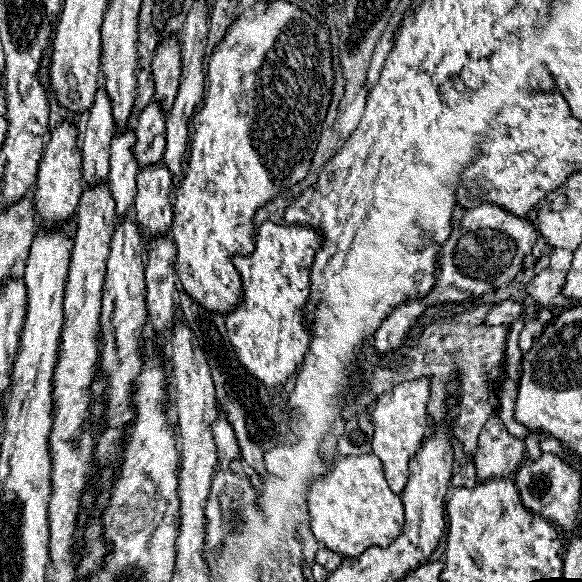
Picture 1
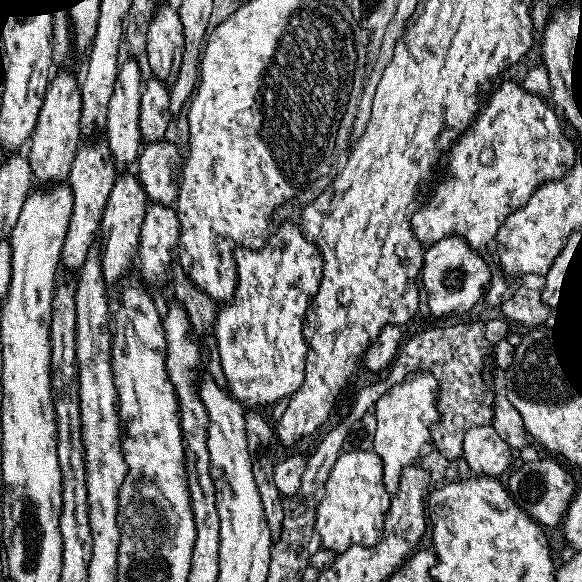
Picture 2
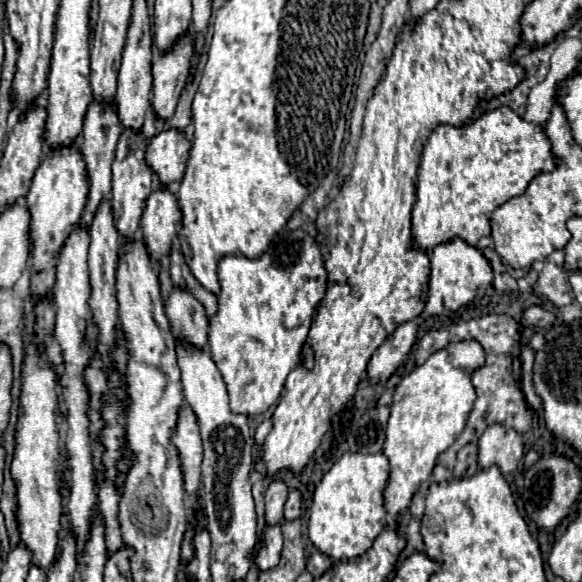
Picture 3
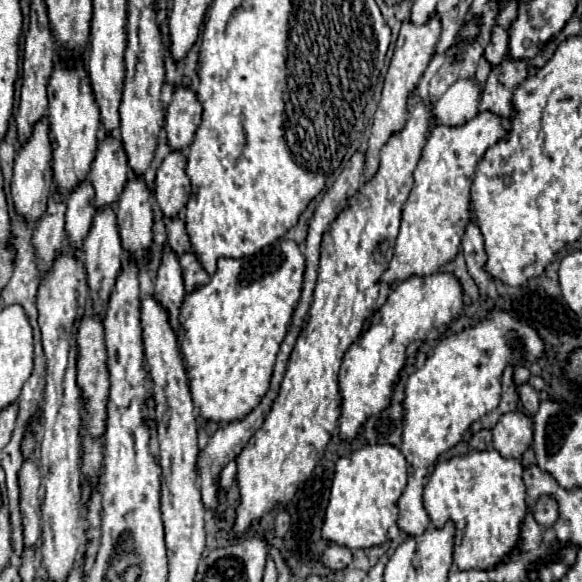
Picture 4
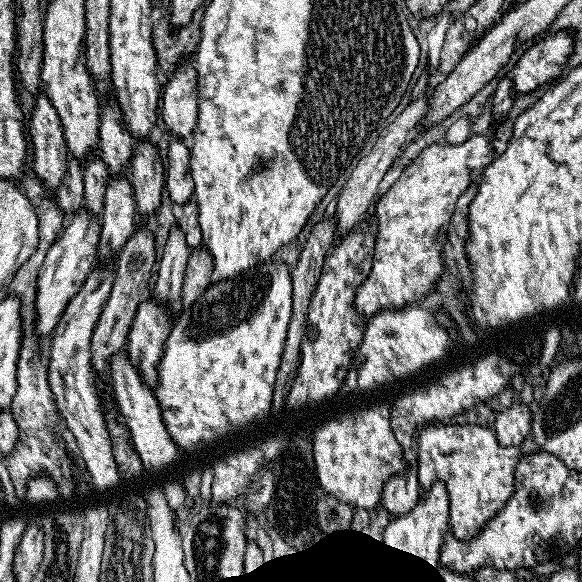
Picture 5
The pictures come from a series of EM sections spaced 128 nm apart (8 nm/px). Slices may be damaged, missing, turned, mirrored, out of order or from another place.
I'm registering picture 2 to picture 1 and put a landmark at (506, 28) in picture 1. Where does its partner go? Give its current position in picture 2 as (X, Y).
(506, 0)

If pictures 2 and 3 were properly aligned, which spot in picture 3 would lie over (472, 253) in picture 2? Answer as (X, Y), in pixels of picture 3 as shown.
(479, 240)

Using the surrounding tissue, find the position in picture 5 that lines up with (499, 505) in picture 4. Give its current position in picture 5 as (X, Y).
(489, 489)

